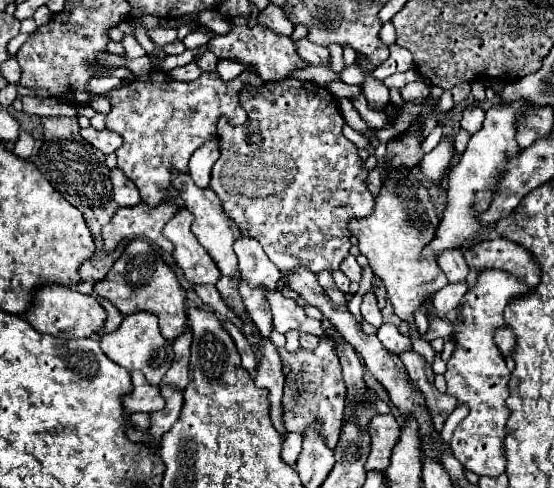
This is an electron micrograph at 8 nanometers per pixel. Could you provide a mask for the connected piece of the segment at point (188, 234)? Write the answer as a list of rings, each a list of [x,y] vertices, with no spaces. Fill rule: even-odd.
[[[180,208],[176,216],[164,226],[164,236],[176,246],[174,260],[190,284],[216,284],[220,270],[192,234],[192,220],[194,216],[186,208]]]

